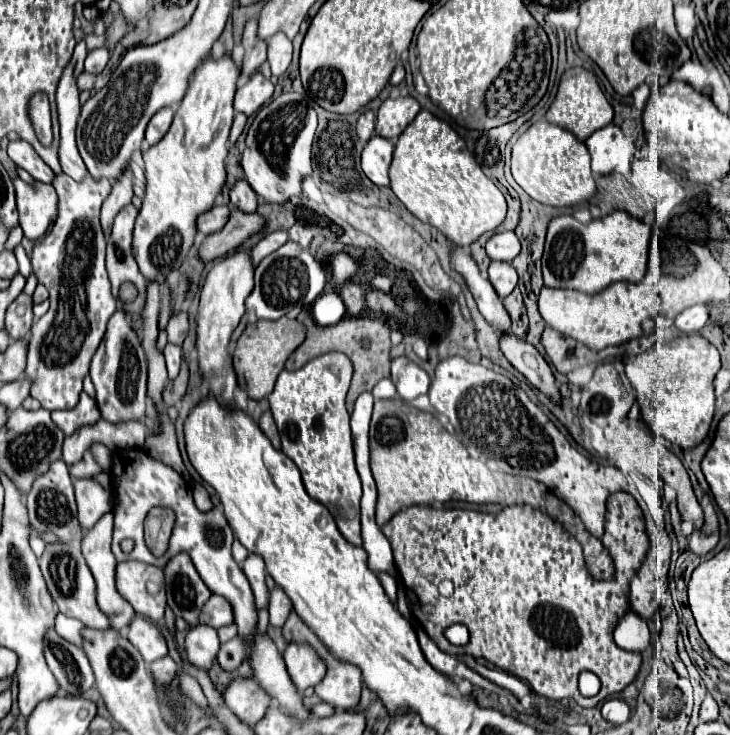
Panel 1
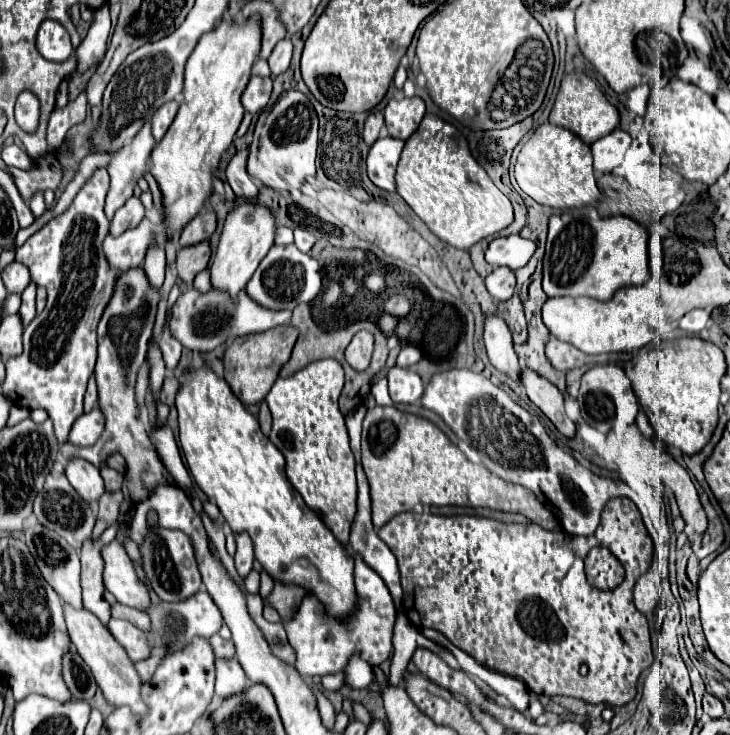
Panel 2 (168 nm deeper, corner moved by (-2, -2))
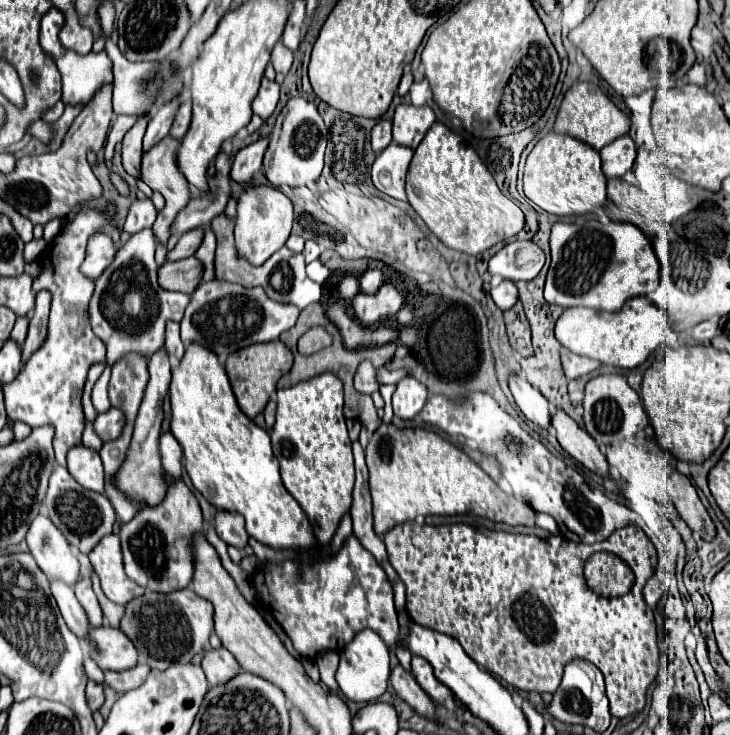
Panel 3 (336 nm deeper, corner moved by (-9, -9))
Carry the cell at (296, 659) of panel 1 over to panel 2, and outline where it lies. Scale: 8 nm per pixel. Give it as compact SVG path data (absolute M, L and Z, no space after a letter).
M358 555L356 559L356 591L360 597L360 609L356 611L356 617L350 621L336 621L326 615L322 603L318 603L314 597L304 597L298 613L292 621L288 621L286 633L288 643L292 645L296 653L296 671L304 679L312 677L324 677L330 673L340 673L348 665L348 659L352 655L360 655L364 661L372 663L372 667L386 661L392 653L392 627L396 619L396 609L390 597L390 591L386 583L372 571Z

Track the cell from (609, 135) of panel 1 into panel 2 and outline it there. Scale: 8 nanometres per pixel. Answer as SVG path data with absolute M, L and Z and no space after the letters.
M616 127L612 133L604 135L600 141L592 143L592 155L594 155L594 171L596 173L610 173L614 171L622 159L626 149L630 147L630 135Z

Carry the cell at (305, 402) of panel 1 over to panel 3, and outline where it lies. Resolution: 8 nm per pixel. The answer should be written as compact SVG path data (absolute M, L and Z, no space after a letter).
M327 372L279 390L275 426L269 434L273 454L281 466L283 486L299 502L311 526L315 526L315 540L329 544L341 516L351 508L355 484L351 440L343 416L343 382Z

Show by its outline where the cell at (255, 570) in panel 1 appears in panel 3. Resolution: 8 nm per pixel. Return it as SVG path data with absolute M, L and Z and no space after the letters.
M217 510L217 514L215 514L215 530L217 530L219 538L225 540L227 544L237 546L239 550L243 550L243 546L247 546L249 536L247 536L245 522L243 522L241 514Z

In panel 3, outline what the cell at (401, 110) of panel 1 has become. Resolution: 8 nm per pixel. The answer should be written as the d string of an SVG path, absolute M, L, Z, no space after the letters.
M399 104L393 118L393 140L401 146L415 150L427 130L433 126L435 114L429 106Z

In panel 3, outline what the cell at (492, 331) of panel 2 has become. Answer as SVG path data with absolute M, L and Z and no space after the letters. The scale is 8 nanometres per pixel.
M511 374L509 388L513 392L515 406L519 408L523 418L527 422L533 422L541 430L549 430L551 428L551 408L547 400L543 398L543 394L539 394L539 390L535 390L523 376L517 376L517 374Z

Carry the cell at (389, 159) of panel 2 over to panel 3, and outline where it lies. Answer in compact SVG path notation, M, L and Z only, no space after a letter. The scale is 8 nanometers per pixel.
M397 142L387 146L387 150L383 150L375 158L373 168L371 168L375 188L391 198L405 200L407 198L405 174L407 174L411 158L413 158L413 150L407 150L405 146L399 146Z

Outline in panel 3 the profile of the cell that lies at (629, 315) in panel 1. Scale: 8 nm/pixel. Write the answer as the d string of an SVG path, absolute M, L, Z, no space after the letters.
M635 296L619 312L599 312L593 308L567 308L555 324L557 340L571 352L599 360L615 368L635 368L665 342L667 314L647 296Z

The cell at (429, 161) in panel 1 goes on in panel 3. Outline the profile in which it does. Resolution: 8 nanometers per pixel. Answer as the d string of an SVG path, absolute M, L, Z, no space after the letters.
M441 122L431 126L415 150L405 192L407 202L445 246L473 256L509 240L525 224L521 208L499 190L477 152Z

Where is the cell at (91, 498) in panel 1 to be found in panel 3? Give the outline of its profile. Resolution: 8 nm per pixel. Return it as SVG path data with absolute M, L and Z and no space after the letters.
M83 444L73 446L67 452L67 468L83 488L105 494L103 464L101 464L101 458L99 458L97 450L87 448Z

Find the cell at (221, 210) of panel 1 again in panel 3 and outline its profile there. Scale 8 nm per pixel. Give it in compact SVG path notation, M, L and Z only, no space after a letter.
M191 230L187 234L183 234L177 242L177 246L173 250L167 252L167 260L181 260L181 258L189 258L195 254L195 250L199 248L201 244L201 238L203 238L203 230Z

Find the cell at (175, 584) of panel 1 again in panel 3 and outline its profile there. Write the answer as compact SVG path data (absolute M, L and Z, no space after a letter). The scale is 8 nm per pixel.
M177 478L171 482L163 504L155 508L137 508L133 520L121 524L119 538L125 574L139 586L153 592L169 594L173 590L187 588L193 574L191 536L195 532L203 532L201 508L195 494L181 478Z

